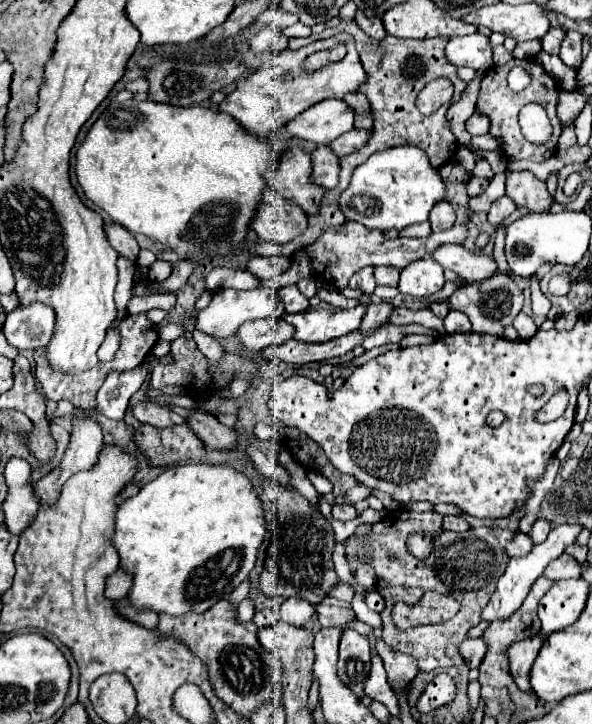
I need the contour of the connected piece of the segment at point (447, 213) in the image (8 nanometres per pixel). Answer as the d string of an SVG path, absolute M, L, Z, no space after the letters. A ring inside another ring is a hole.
M440 202L440 204L436 204L436 208L432 208L432 212L430 212L432 232L444 232L444 230L452 228L454 222L456 222L456 216L454 216L450 202Z

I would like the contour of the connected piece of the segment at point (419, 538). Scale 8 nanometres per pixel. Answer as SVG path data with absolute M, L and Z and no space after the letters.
M414 534L408 542L408 548L412 554L416 554L418 558L426 558L432 548L430 548L430 536L424 536L424 534Z

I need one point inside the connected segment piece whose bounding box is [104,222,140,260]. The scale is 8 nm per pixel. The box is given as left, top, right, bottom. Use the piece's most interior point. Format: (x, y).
(122, 241)

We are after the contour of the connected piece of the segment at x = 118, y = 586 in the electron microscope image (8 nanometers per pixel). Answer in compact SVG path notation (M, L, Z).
M118 568L118 572L114 572L108 580L106 580L106 594L112 600L122 600L128 596L130 588L132 588L134 576L130 572L126 572L124 568Z

